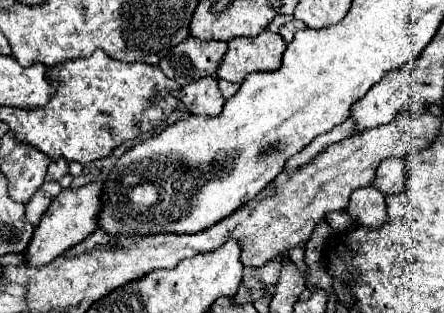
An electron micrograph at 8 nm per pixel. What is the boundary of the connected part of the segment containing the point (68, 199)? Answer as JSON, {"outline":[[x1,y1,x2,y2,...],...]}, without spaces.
{"outline":[[93,182,87,186,81,186,77,190,67,188,63,190,53,202,51,208,43,214,41,224,35,228,33,240,27,246,27,256,29,256,29,264,33,266,41,266,51,262,53,258,57,258,59,254,63,254,67,248,75,246,79,240,87,238,89,234,93,234,99,224,99,190,103,188,101,182]]}

